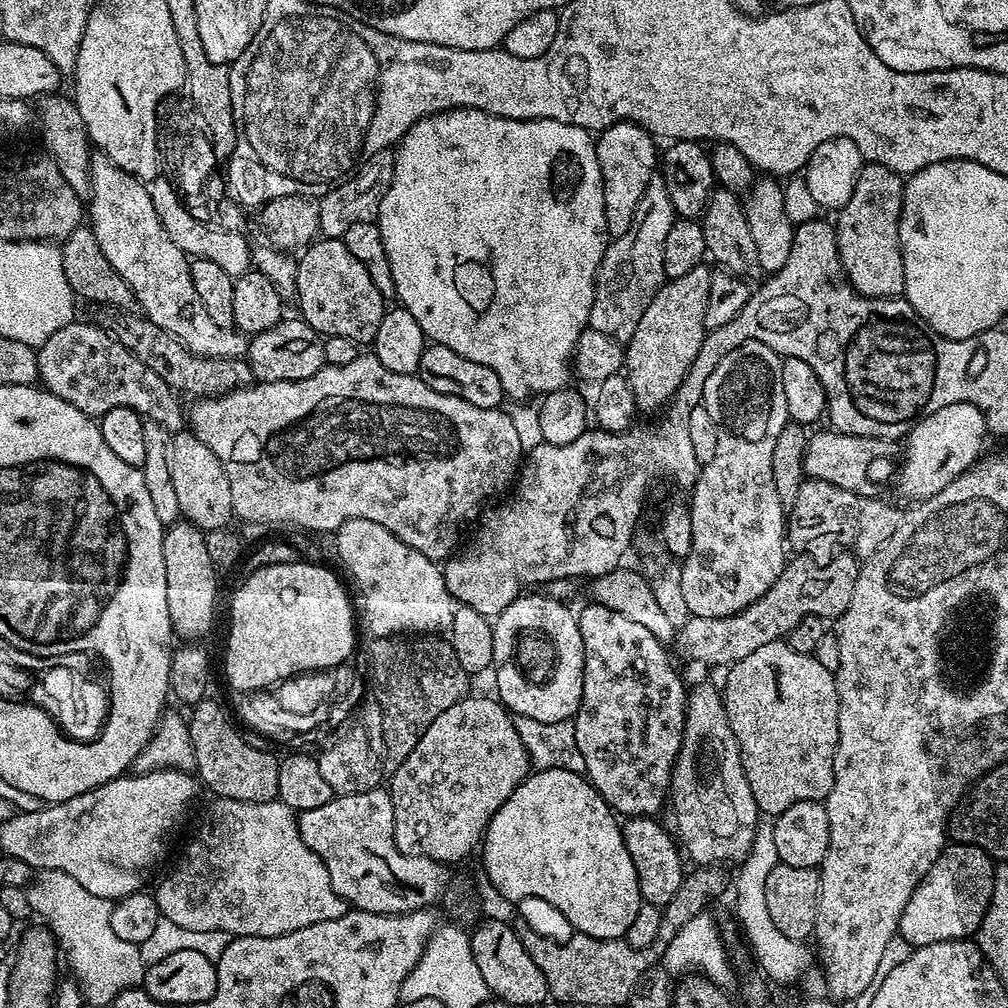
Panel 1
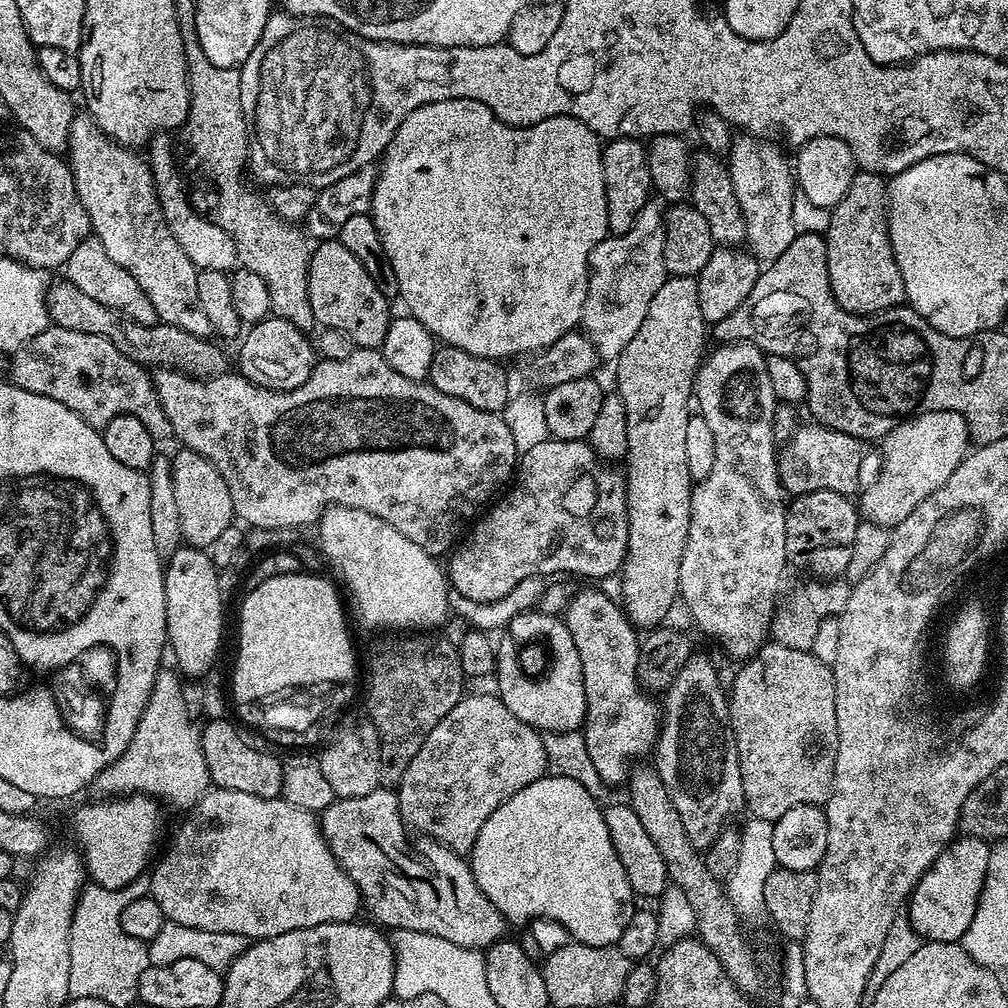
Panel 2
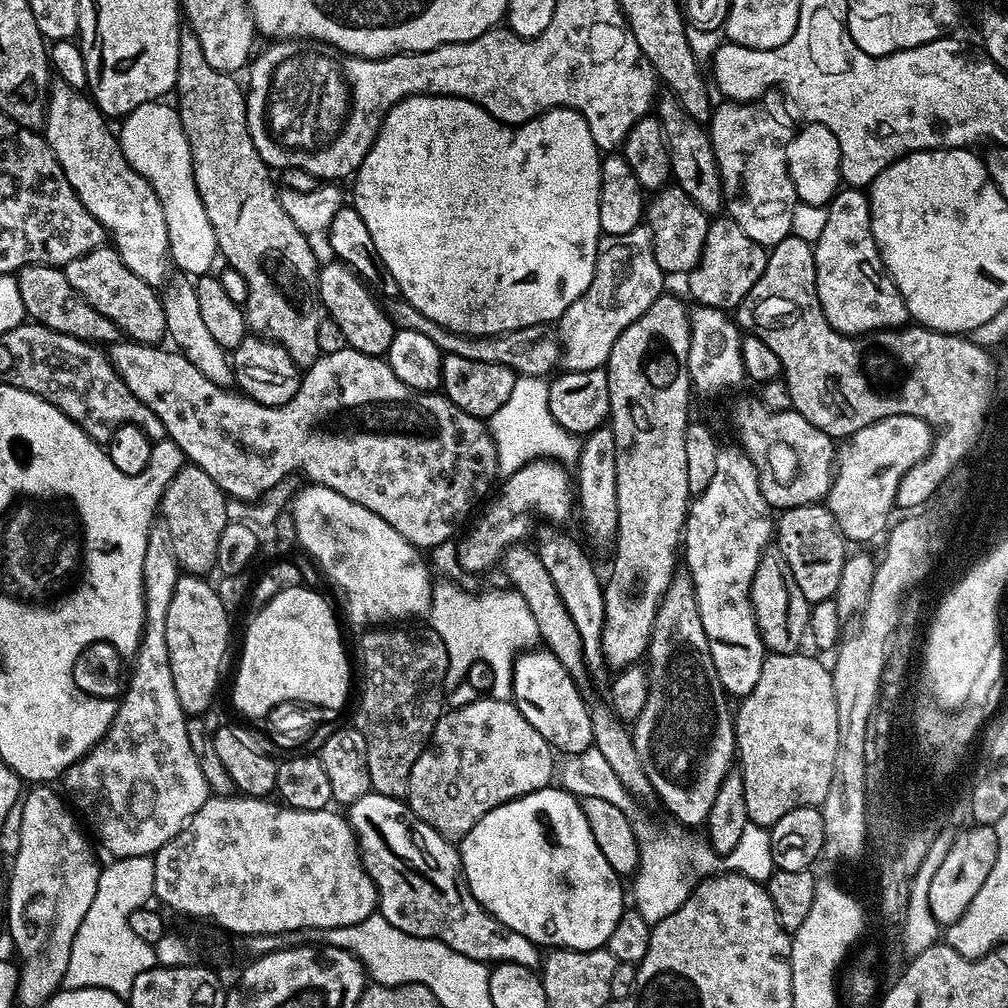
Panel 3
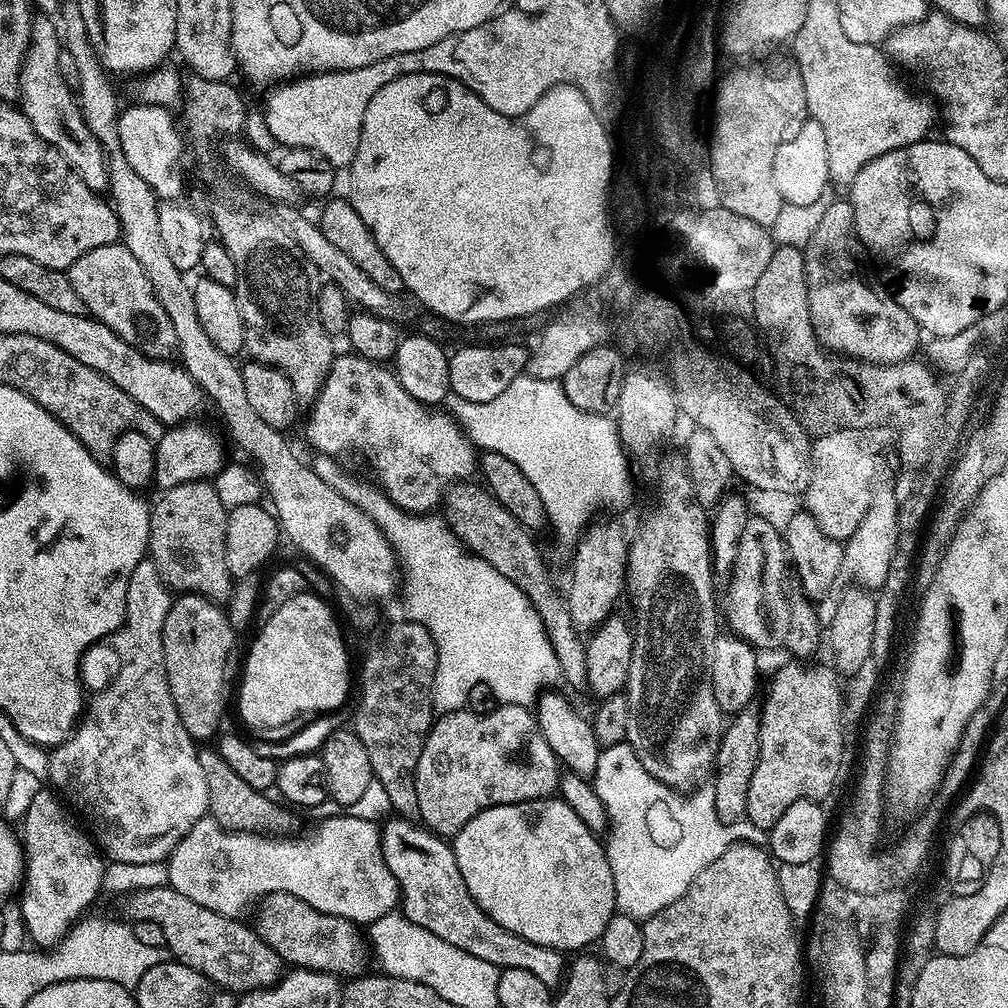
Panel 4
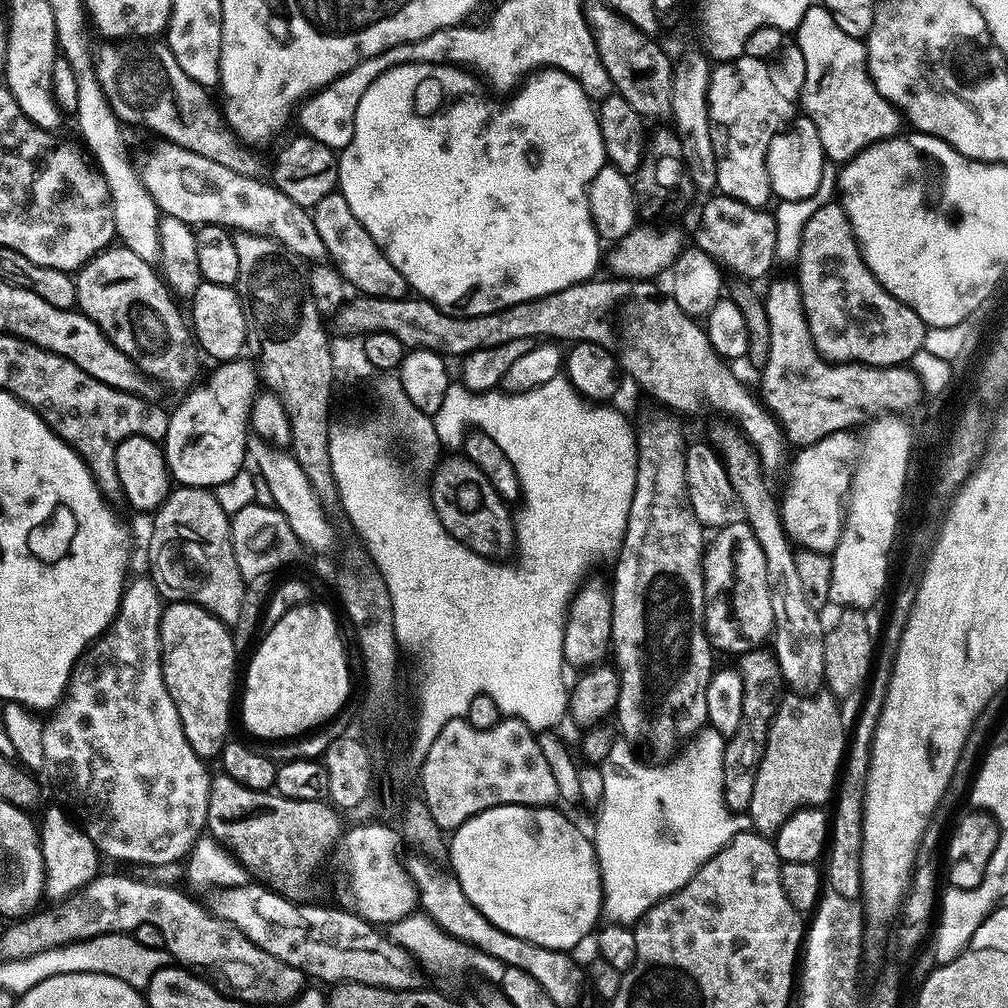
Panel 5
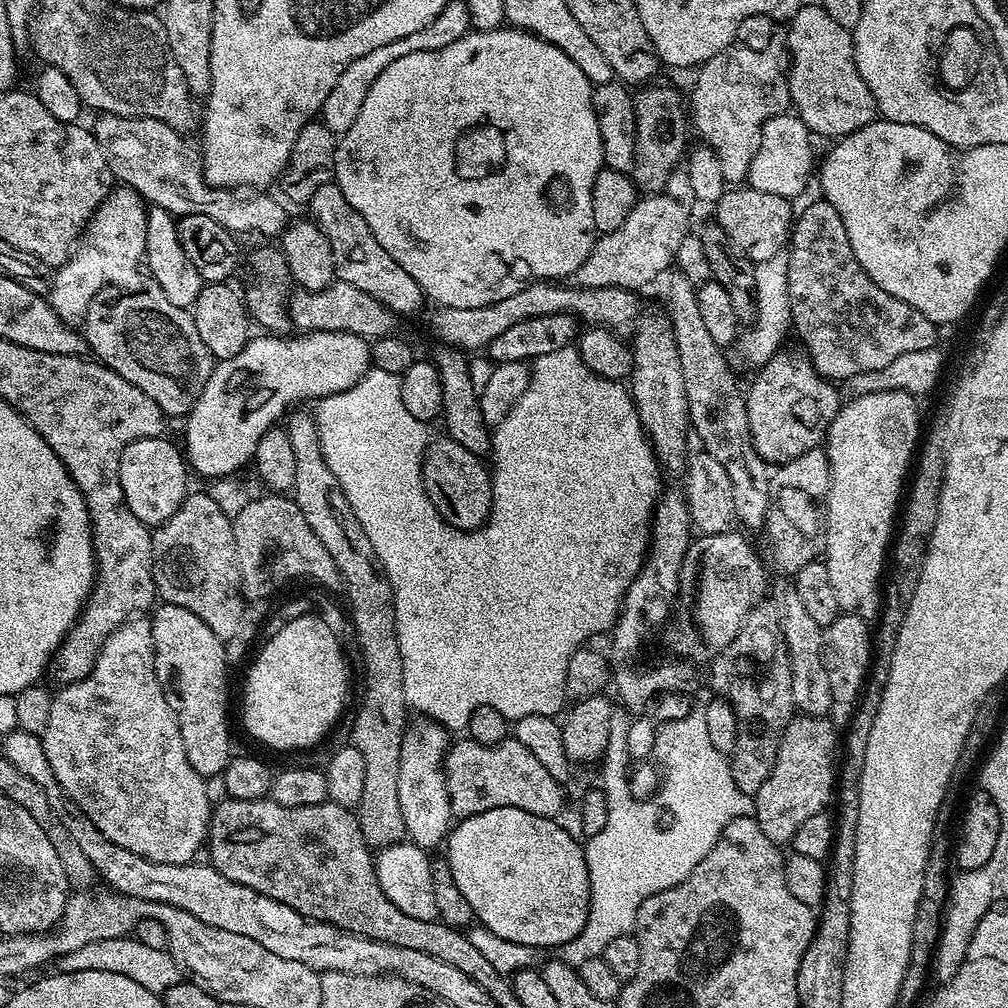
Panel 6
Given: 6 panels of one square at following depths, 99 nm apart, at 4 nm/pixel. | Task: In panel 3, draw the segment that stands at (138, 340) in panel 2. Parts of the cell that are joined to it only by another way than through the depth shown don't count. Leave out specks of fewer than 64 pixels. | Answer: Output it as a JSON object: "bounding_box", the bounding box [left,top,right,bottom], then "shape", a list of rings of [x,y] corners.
{"bounding_box":[14,264,121,346],"shape":[[[27,264],[15,273],[14,279],[22,294],[25,313],[35,323],[97,346],[111,346],[121,339],[120,328],[114,326],[106,314],[98,314],[98,310],[94,310],[94,306],[90,306],[90,302],[86,302],[86,298],[82,298],[74,286],[70,286],[63,267],[54,264]]]}

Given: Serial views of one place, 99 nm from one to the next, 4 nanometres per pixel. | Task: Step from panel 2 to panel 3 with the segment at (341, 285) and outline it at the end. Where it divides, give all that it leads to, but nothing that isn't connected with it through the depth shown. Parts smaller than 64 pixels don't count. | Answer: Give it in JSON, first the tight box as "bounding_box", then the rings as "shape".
{"bounding_box":[319,263,397,357],"shape":[[[331,263],[319,269],[319,287],[328,288],[328,293],[325,291],[322,296],[322,304],[327,315],[344,333],[347,347],[367,356],[383,357],[390,350],[390,342],[397,331],[392,326],[392,319],[382,304],[379,304],[381,301],[374,295],[373,289],[367,283],[362,282],[347,264]]]}

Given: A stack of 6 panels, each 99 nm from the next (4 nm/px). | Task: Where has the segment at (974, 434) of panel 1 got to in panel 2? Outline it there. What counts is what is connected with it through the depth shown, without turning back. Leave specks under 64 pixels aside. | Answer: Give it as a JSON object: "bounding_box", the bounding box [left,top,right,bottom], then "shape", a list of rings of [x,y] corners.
{"bounding_box":[858,412,970,526],"shape":[[[925,412],[903,421],[888,433],[883,444],[884,465],[880,468],[880,477],[868,489],[865,487],[859,493],[861,496],[860,504],[858,500],[858,512],[867,523],[895,526],[902,523],[927,496],[937,492],[964,460],[970,448],[968,421],[959,412]]]}

